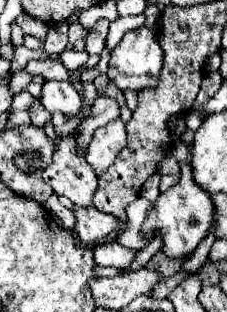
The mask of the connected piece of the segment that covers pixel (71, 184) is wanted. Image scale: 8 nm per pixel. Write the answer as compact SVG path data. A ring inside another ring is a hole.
M74 137L60 141L52 163L44 171L44 181L56 195L66 195L74 205L92 205L92 193L96 193L98 177L88 167L86 159L76 155Z

